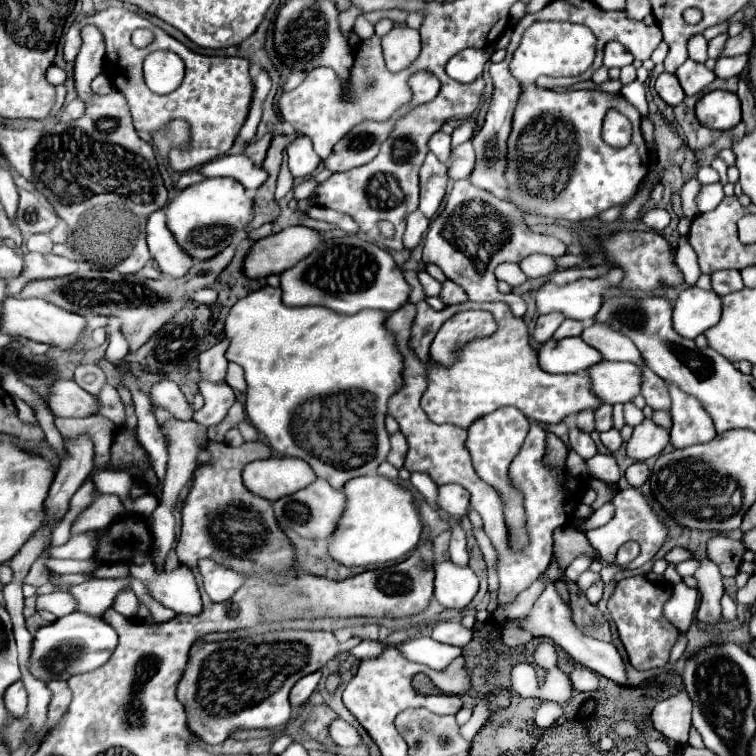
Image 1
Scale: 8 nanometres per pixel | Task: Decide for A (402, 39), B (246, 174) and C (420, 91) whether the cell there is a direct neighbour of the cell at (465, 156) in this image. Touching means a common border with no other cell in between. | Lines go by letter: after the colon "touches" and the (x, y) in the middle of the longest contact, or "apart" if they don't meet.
A: apart
B: apart
C: apart

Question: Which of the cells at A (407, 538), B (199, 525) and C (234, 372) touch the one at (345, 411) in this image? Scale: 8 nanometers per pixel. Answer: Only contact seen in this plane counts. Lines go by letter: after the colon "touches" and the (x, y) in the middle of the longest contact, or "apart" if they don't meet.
A: touches (356, 476)
B: touches (270, 448)
C: touches (243, 373)

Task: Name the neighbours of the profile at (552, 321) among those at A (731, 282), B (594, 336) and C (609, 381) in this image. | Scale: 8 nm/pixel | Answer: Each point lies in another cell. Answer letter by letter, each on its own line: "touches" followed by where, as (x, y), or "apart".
A: apart
B: apart
C: apart

